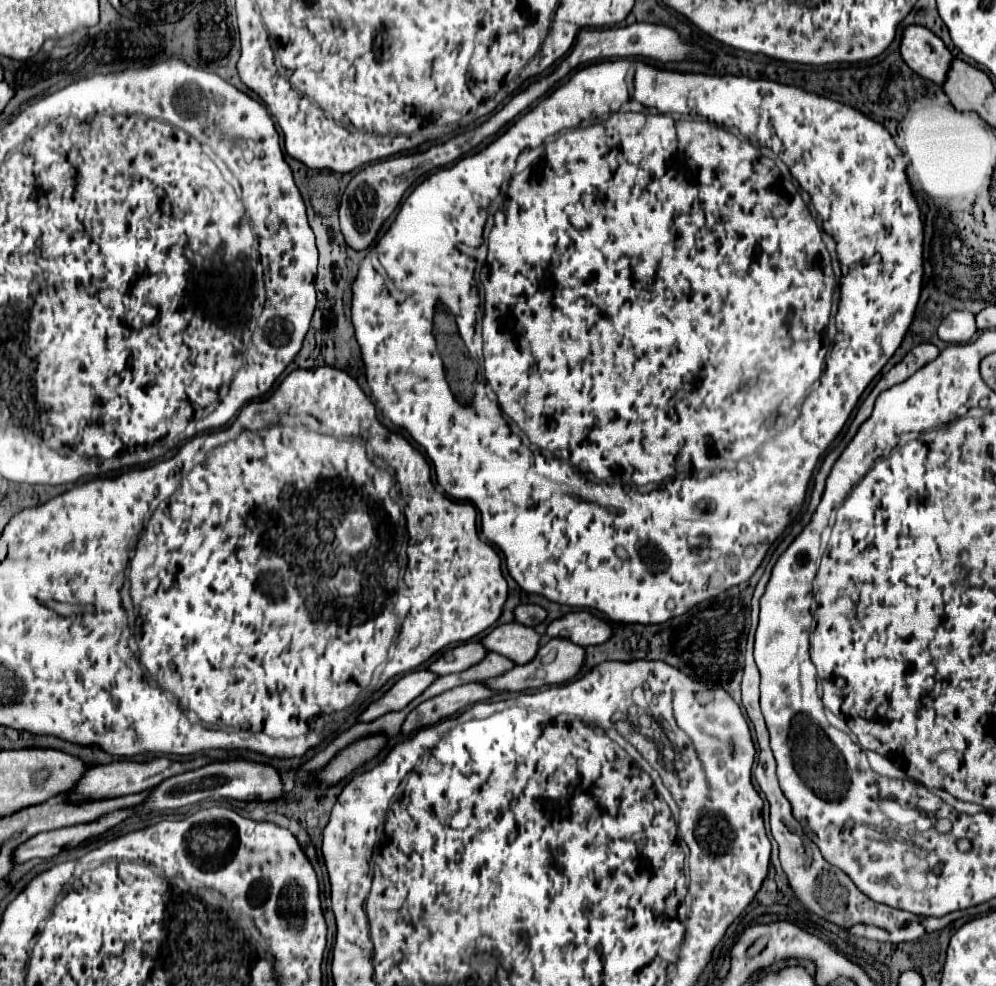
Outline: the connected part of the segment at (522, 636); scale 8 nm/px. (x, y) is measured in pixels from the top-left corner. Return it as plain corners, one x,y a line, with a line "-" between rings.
508,623
492,629
482,643
500,655
508,655
518,665
530,663
540,649
540,635
526,625

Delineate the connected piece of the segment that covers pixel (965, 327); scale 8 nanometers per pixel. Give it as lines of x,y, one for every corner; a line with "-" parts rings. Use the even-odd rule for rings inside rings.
952,311
938,327
938,337
946,343
968,343
974,333
976,323
970,311

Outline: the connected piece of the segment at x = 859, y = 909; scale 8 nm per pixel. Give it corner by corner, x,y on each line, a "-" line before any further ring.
748,649
746,653
746,665
744,665
744,677
742,677
742,705
746,709
746,715
752,719
754,731
756,731
756,745
758,745
758,761
756,761
756,769
754,769
754,777
760,785
760,791
766,795
768,803
770,803
770,833
776,839
778,847
780,847
780,863
784,873
788,875
788,881
796,893
796,897
804,903
804,907
808,907
812,913
844,927
844,929
852,929
852,925
856,923
870,923
870,925
878,925
882,929
888,931
888,937
894,939
890,935
892,929
902,929
902,941
914,941
926,933
944,929
948,925
948,915
946,917
922,917
922,915
912,915
906,911
898,911
898,909
890,909
888,905
880,905
870,901
868,897
864,897
852,883
850,879
836,867
832,867
830,863
824,861
824,857
820,855
818,847
804,837
802,827
796,823
796,819
790,815
790,803
786,801
778,779
776,779
776,761
768,743
768,731
764,725
764,717
760,713
760,674
756,669
756,663
752,659
752,653

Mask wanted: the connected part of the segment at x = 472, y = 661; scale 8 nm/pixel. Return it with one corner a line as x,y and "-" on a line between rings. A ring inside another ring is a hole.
472,641
472,643
464,643
464,645
458,645
450,651
446,651
440,659
436,659
428,669
430,671
436,671
438,675
450,675
450,673
462,673
466,671
468,667
480,663
490,651
478,641

